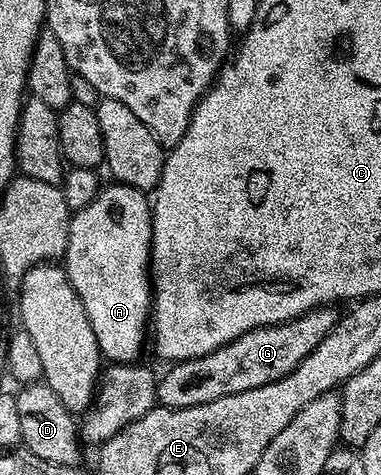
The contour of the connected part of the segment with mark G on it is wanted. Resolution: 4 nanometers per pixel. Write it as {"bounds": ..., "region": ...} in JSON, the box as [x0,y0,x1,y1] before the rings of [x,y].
{"bounds":[158,305,340,409],"region":[[[330,305],[318,307],[289,323],[273,323],[252,329],[204,357],[171,362],[167,366],[170,368],[161,372],[158,379],[158,403],[172,409],[184,409],[232,393],[248,393],[248,389],[260,389],[260,385],[280,381],[280,377],[292,373],[292,369],[296,369],[296,365],[300,365],[300,361],[304,361],[304,357],[308,357],[324,337],[328,337],[340,318],[339,312],[334,311],[337,310]]]}

